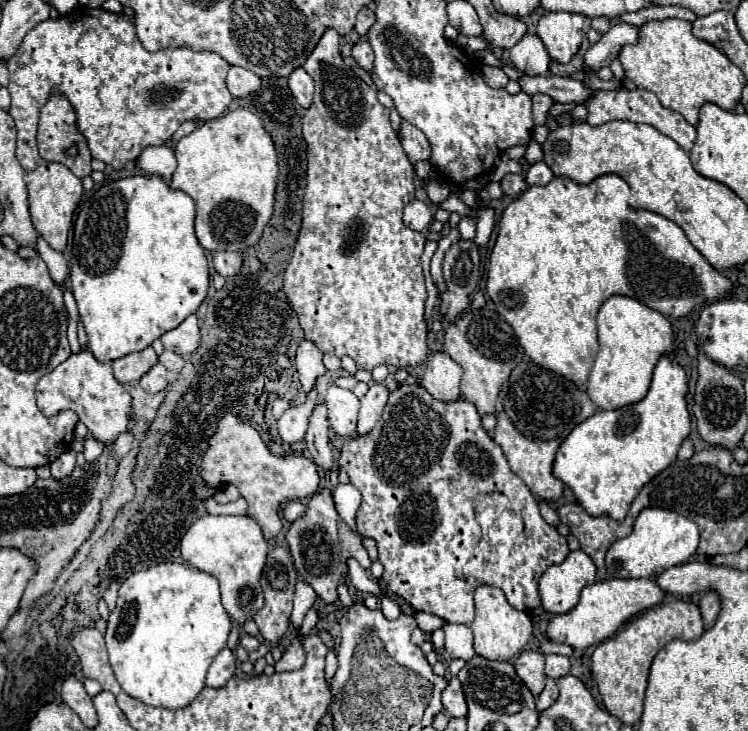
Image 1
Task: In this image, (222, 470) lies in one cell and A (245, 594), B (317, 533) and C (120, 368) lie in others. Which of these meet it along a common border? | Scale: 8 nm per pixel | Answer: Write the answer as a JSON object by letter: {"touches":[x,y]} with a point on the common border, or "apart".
{"A":{"touches":[259,526]},"B":{"touches":[312,496]},"C":"apart"}

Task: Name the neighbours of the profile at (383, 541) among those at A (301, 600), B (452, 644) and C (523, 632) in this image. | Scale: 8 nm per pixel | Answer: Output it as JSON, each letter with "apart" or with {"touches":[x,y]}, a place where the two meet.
{"A":"apart","B":{"touches":[458,623]},"C":{"touches":[503,594]}}

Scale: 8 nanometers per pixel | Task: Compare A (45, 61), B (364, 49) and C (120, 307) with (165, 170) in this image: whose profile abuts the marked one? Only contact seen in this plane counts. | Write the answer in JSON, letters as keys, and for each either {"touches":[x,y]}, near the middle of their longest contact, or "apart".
{"A":{"touches":[148,146]},"B":"apart","C":{"touches":[157,175]}}

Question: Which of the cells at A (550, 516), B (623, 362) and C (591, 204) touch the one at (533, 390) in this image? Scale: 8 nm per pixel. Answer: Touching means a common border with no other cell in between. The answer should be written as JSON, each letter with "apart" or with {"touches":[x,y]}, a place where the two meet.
{"A":{"touches":[545,500]},"B":{"touches":[591,399]},"C":{"touches":[555,372]}}

